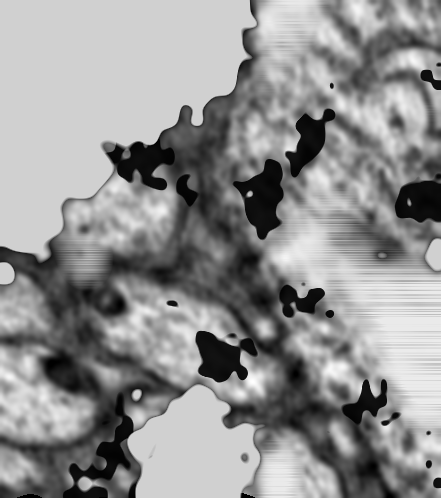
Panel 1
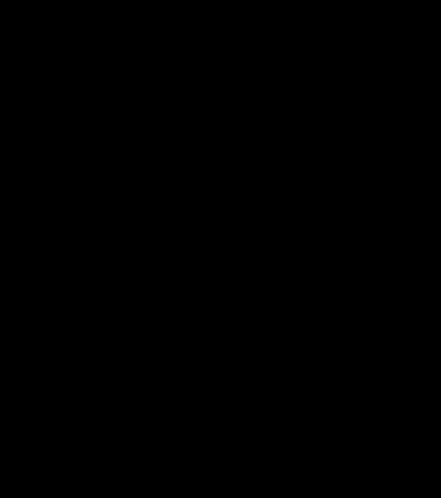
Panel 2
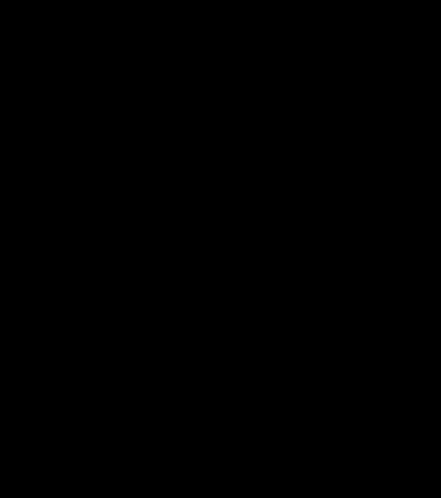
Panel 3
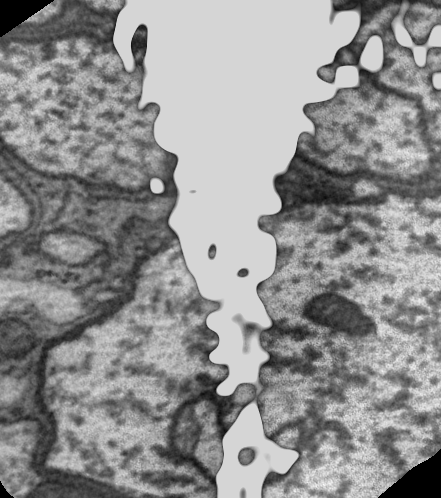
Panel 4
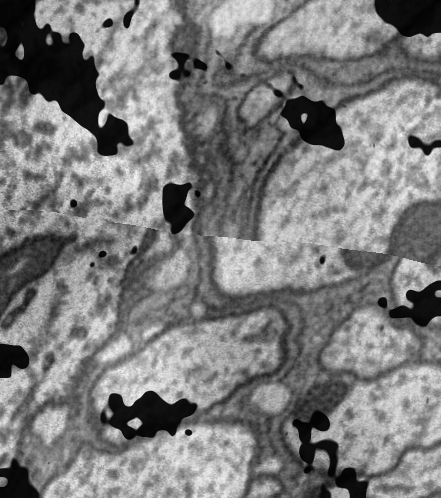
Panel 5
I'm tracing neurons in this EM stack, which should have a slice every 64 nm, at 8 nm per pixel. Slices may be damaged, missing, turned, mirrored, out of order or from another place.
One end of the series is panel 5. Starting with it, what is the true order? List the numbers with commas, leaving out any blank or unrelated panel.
5, 1, 4

